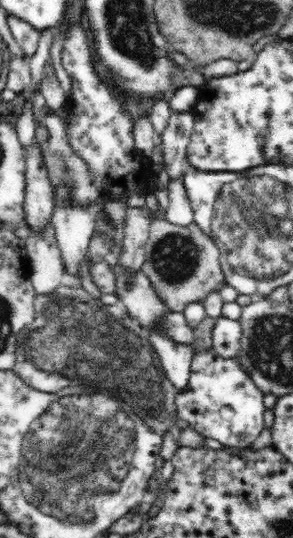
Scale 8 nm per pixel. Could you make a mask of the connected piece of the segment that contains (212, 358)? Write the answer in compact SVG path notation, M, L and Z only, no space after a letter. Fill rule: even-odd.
M212 347L195 351L190 361L190 377L186 389L176 391L179 417L204 438L214 439L230 448L248 446L256 441L264 428L264 394L250 376L232 358L220 357Z

